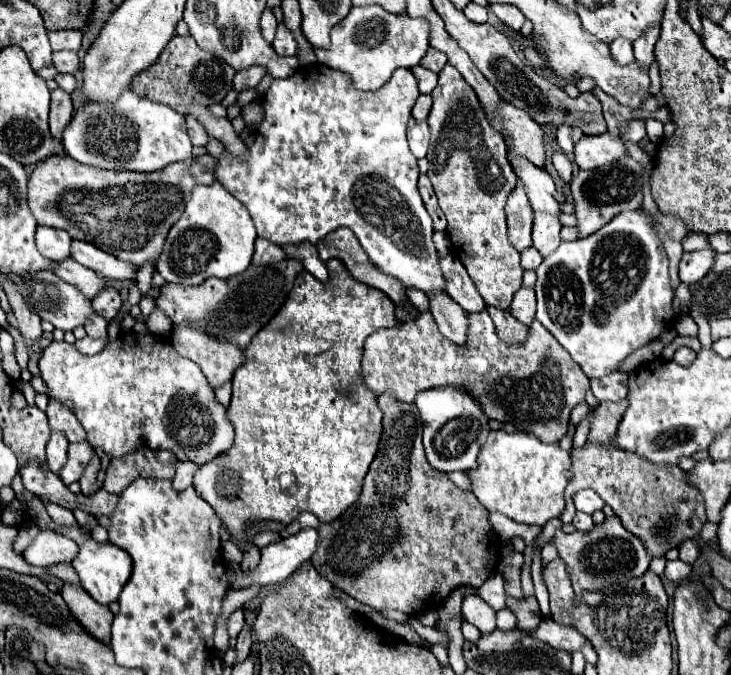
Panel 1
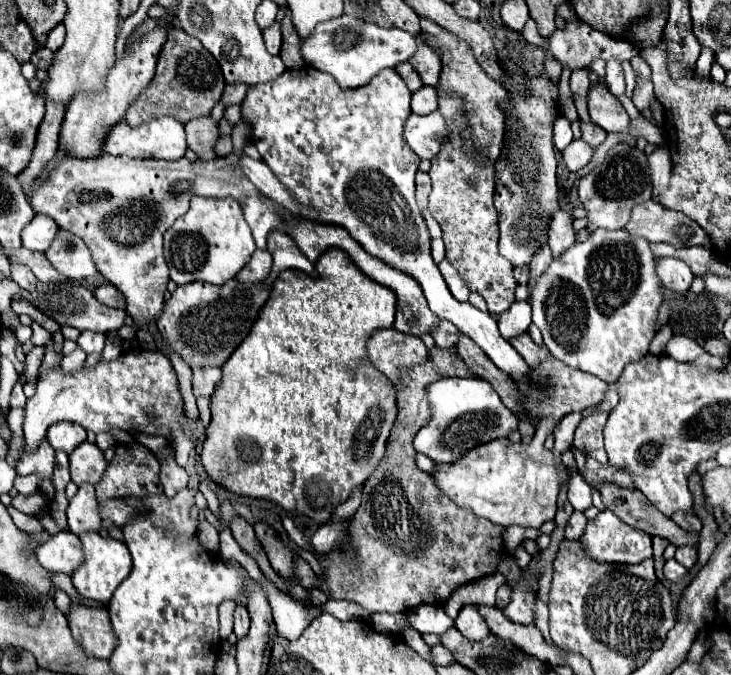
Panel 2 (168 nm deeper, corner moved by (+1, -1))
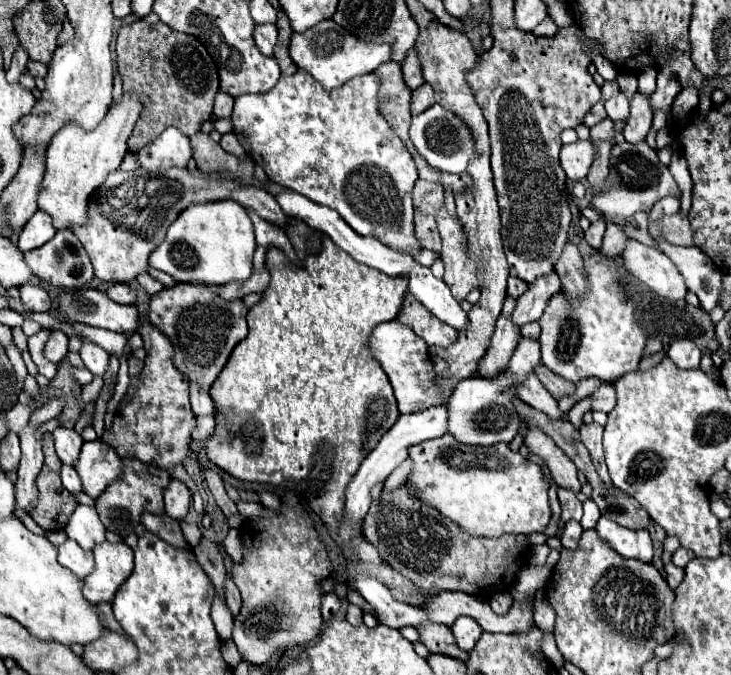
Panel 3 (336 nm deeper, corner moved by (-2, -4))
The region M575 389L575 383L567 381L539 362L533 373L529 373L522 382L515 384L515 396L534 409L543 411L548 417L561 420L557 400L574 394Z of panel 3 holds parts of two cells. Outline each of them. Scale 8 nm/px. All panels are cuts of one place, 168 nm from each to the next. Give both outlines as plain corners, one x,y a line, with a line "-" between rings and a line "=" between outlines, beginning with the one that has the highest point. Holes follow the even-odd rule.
539,362
539,364
534,367
533,374
537,375
542,385
554,396
554,399
560,400
564,396
574,394
576,389
575,383
567,381
564,377
554,373
554,371
550,371
542,362
=
529,373
522,382
515,384
515,396
528,405
546,413
554,420
561,420
561,411
557,399
542,385
537,375

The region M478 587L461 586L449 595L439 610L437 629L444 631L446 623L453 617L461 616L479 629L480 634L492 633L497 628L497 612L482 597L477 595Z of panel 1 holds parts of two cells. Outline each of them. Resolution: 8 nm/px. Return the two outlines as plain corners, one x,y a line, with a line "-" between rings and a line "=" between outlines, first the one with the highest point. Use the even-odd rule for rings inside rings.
461,586
449,595
448,599
444,602
444,606
439,610
439,623
437,629
444,631
446,623
453,617
461,616
461,606
463,599
467,595
477,594
478,587
=
477,594
467,595
463,599
461,617
476,626
480,634
492,633
497,628
497,612

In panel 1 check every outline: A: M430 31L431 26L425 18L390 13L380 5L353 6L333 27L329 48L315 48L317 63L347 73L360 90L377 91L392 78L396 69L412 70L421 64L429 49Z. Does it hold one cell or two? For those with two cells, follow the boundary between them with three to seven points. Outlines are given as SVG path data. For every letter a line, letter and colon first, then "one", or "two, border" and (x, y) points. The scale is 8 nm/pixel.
A: one

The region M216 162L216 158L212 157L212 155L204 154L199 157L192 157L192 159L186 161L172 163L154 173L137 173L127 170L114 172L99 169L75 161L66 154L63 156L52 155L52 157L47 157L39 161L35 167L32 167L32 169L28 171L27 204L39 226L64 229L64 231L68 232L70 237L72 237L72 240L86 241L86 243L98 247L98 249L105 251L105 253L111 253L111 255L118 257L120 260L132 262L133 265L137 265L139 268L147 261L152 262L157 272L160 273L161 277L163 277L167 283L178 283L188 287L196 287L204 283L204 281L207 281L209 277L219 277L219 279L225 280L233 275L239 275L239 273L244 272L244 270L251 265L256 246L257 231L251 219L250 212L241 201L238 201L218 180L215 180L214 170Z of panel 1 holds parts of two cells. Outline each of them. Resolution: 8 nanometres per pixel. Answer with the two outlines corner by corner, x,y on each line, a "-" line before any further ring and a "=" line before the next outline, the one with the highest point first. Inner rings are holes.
66,154
52,155
39,161
28,171
27,204
39,226
64,229
72,240
86,241
120,260
132,262
139,268
147,261
155,265
162,253
166,236
184,212
194,186
212,185
215,180
216,162
212,155
204,154
172,163
154,173
137,173
99,169
75,161
=
214,180
212,185
196,184
180,219
166,236
155,269
167,283
196,287
209,277
229,279
251,265
257,231
246,206

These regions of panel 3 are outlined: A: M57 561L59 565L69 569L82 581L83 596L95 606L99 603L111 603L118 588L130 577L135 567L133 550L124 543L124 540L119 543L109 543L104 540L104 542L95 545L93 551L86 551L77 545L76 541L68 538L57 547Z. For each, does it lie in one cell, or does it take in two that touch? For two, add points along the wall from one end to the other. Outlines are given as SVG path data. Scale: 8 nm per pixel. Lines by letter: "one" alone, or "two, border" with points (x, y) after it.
A: two, border (93, 551), (93, 569), (80, 579)

